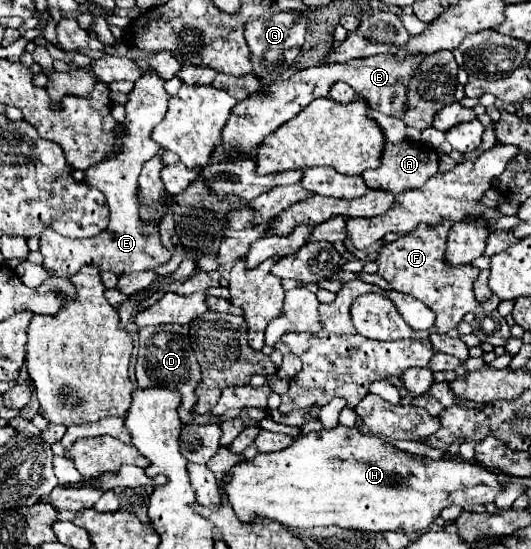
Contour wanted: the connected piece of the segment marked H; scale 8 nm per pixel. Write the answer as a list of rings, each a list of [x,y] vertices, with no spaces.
[[[337,425],[319,433],[307,433],[295,439],[287,449],[275,453],[257,453],[253,459],[245,459],[227,471],[229,481],[223,481],[223,495],[233,505],[243,523],[255,523],[257,519],[277,521],[287,529],[309,529],[337,525],[357,531],[423,531],[427,529],[447,505],[461,505],[471,509],[475,505],[493,503],[495,495],[503,489],[497,485],[497,475],[471,463],[461,461],[433,461],[419,459],[403,453],[393,445],[361,433],[357,427],[349,429]]]

